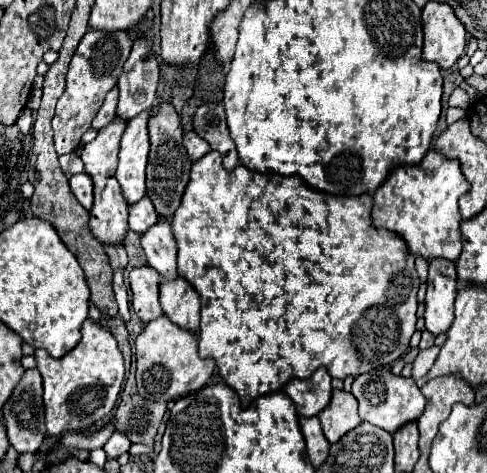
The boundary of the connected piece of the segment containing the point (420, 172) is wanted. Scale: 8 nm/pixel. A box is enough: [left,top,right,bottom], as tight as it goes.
[373,150,469,262]

